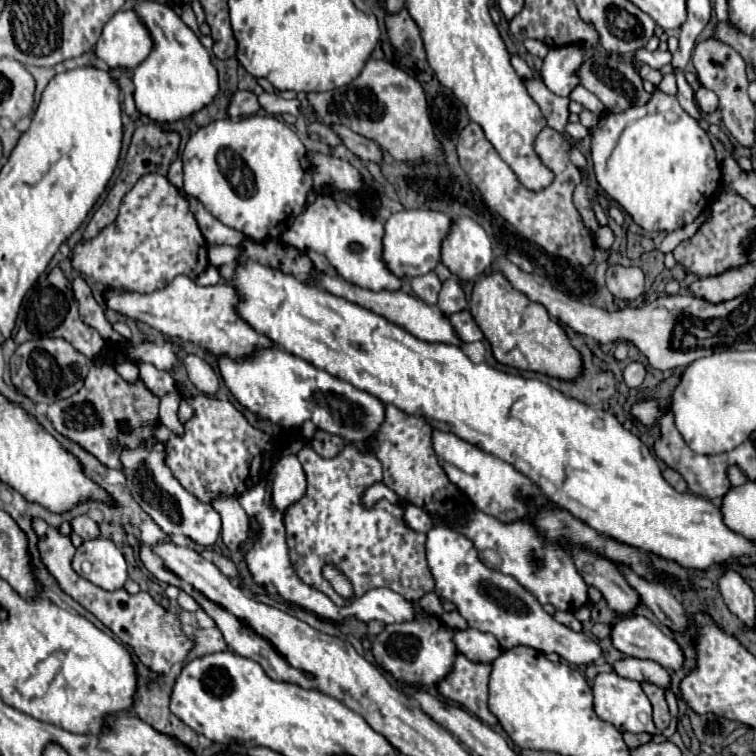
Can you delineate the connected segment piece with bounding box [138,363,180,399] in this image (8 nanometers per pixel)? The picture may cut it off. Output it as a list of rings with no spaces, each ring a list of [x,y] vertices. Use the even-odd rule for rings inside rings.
[[[138,363],[138,369],[140,369],[140,379],[144,381],[144,385],[158,399],[162,399],[168,393],[180,393],[178,391],[178,383],[174,381],[174,377],[168,371],[158,371],[150,363]]]

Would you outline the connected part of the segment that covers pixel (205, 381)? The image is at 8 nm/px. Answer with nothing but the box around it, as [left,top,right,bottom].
[182,355,220,395]

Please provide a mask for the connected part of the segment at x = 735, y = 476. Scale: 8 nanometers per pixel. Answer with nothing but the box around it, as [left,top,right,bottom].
[728,465,750,487]

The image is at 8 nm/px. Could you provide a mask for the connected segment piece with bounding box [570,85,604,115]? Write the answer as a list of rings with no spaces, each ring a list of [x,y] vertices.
[[[578,85],[578,87],[570,93],[570,99],[576,101],[576,103],[580,103],[582,107],[586,107],[588,111],[592,111],[592,113],[596,113],[596,115],[600,115],[600,113],[604,111],[604,105],[600,103],[600,99],[598,99],[594,93],[590,93],[588,89],[584,89],[582,85]]]

